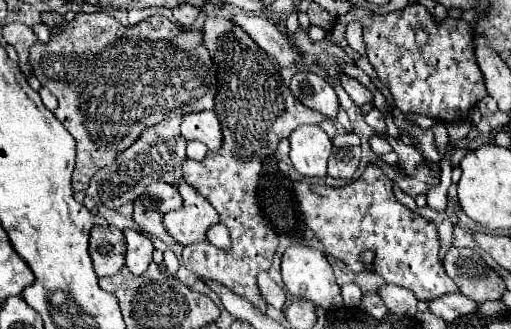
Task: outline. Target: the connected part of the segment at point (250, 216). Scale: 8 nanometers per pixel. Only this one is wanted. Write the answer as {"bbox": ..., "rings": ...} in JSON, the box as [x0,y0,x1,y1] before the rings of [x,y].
{"bbox":[182,16,323,312],"rings":[[[207,16],[203,26],[203,46],[211,52],[211,60],[219,68],[219,88],[215,94],[215,112],[223,128],[223,144],[219,150],[209,152],[205,160],[185,160],[182,165],[183,180],[201,192],[203,198],[219,212],[221,224],[229,228],[233,248],[223,252],[215,246],[198,242],[185,246],[182,260],[185,268],[201,280],[215,280],[235,294],[249,300],[259,312],[265,312],[265,300],[257,288],[257,276],[271,268],[277,250],[277,234],[263,218],[261,208],[261,182],[263,158],[273,156],[277,142],[303,124],[319,124],[323,114],[299,104],[293,92],[281,78],[279,66],[267,56],[255,40],[229,18]]]}

